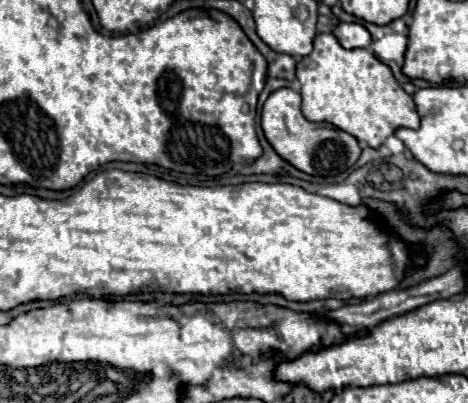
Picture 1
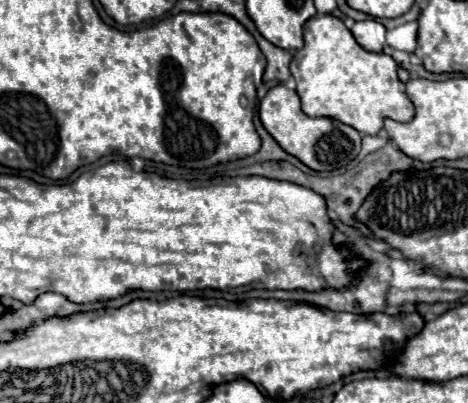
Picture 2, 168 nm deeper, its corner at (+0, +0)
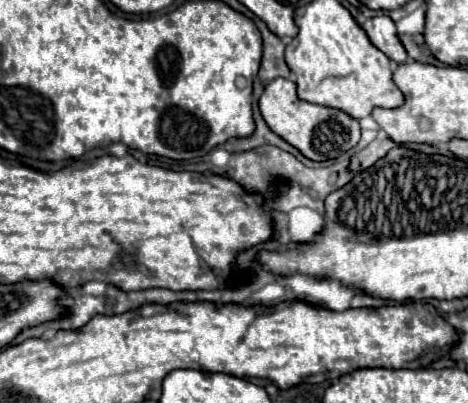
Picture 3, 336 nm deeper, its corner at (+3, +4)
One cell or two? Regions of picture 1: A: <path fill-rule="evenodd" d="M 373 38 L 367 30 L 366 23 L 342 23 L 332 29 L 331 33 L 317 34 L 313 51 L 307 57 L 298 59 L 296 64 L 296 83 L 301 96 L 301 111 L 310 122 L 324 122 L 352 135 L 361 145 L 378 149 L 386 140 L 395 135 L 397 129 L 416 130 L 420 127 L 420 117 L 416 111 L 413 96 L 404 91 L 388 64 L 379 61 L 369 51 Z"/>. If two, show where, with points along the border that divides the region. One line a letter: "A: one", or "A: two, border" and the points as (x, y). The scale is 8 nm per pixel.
A: two, border (331, 33), (339, 44), (345, 48), (363, 47), (368, 49)

